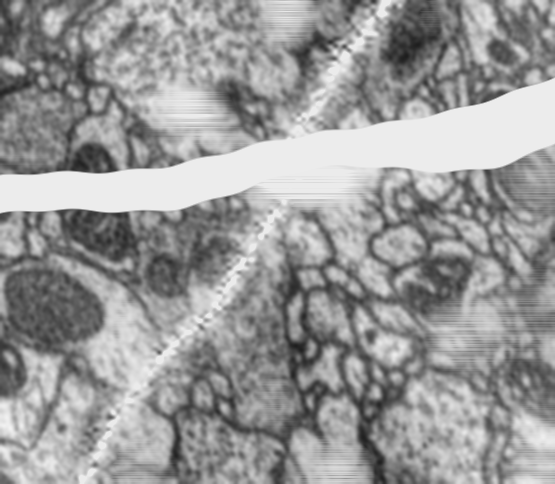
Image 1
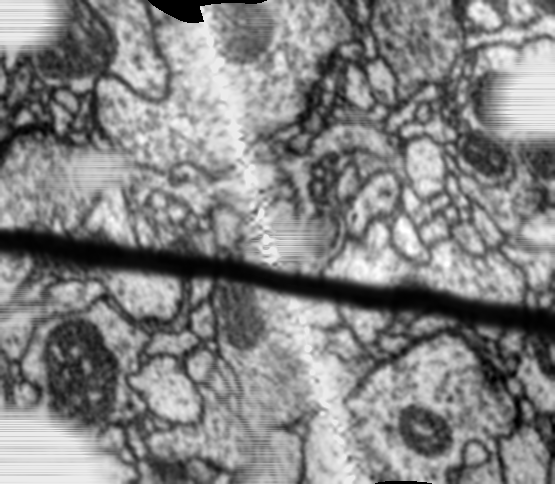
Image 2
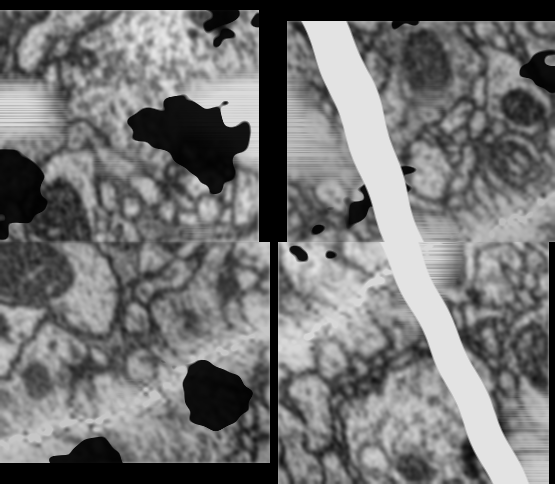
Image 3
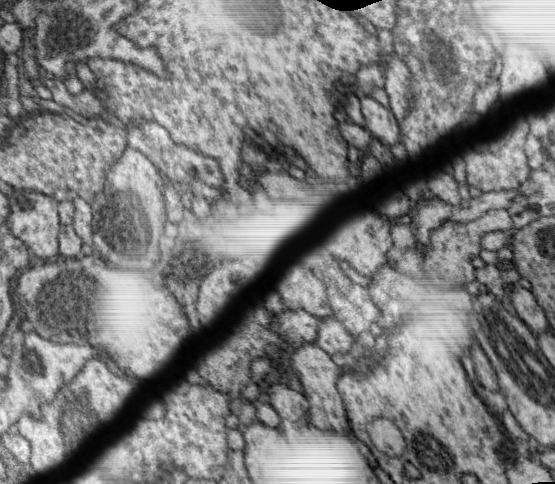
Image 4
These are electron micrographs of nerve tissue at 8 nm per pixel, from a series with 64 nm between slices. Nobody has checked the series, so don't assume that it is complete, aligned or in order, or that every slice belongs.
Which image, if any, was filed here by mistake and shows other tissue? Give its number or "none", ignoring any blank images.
none

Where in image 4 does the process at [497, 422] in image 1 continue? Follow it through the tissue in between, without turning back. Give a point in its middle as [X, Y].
[487, 376]

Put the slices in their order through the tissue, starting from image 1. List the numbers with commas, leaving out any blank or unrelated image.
1, 3, 4, 2

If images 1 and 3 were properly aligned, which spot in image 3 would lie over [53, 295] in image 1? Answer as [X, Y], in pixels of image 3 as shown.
[27, 263]

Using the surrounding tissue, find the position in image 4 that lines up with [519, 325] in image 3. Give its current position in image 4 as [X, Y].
[476, 301]

